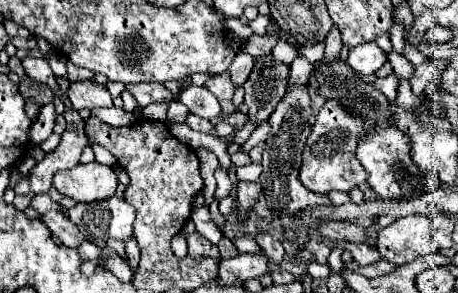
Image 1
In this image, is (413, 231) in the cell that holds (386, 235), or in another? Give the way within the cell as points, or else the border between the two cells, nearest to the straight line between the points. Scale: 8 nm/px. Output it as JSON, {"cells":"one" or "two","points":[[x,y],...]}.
{"cells":"one","points":[[400,237]]}

